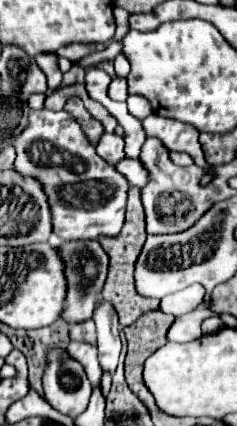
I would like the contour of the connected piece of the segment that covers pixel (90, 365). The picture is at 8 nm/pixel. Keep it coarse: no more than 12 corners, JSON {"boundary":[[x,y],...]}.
{"boundary":[[71,341],[67,351],[85,365],[91,385],[101,381],[97,345]]}

